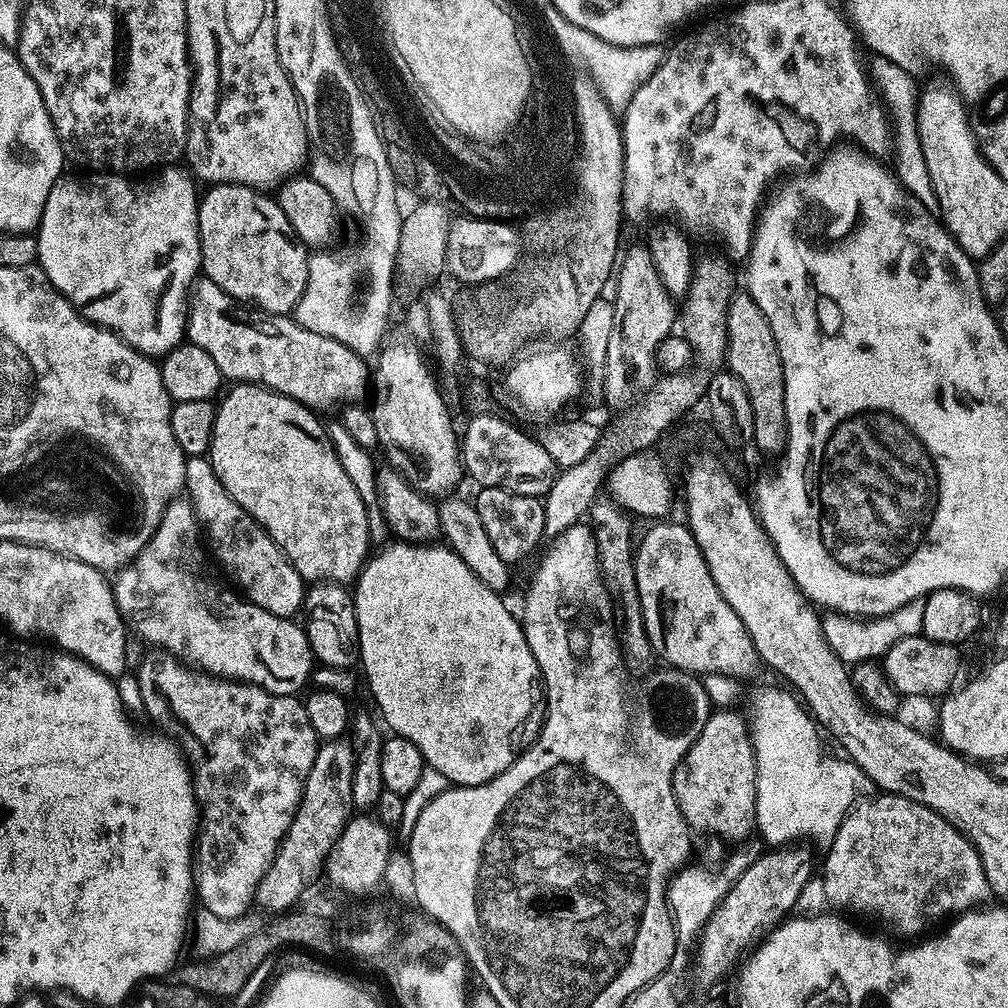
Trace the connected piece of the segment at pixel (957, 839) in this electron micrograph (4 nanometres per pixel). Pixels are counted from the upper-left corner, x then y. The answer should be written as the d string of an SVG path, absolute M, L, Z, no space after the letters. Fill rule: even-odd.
M876 794L873 800L868 800L865 804L858 805L857 808L853 807L840 824L840 829L834 838L834 842L827 845L826 852L828 852L828 857L824 860L825 898L836 908L845 908L846 911L857 912L860 916L878 916L882 921L890 924L894 931L902 932L908 936L916 936L912 938L923 937L933 931L931 928L935 924L941 923L940 925L943 925L949 918L963 916L966 912L971 912L987 905L993 899L992 887L982 870L982 862L980 861L980 855L976 853L976 847L953 824L946 822L946 818L942 818L934 810L922 806L917 800L911 800L905 796Z

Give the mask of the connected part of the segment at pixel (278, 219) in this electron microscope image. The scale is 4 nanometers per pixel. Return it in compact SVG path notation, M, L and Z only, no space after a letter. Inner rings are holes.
M214 184L198 200L200 213L200 267L203 275L213 280L235 300L247 302L261 312L287 316L293 311L306 284L309 249L298 238L294 226L282 214L279 203L263 191L247 188L245 184Z

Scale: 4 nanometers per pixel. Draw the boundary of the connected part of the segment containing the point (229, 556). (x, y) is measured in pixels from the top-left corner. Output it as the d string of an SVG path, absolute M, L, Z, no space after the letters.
M207 455L187 457L184 486L186 497L188 496L189 502L192 503L191 515L196 517L197 525L202 526L203 531L204 528L208 531L208 548L212 551L213 558L224 567L225 574L237 584L235 587L252 604L262 606L262 610L270 610L270 614L275 616L295 617L297 615L295 612L299 608L301 611L306 600L306 595L304 596L306 581L298 574L298 570L294 570L292 563L284 557L284 551L272 541L270 534L266 534L262 525L253 516L246 514L246 510L242 510L242 506L238 506L234 498L230 498L218 474L214 474L214 466Z

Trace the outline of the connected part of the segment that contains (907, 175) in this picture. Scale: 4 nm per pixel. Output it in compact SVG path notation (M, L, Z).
M877 55L873 59L870 68L868 67L868 74L875 91L877 88L888 110L886 114L889 118L891 129L892 126L894 128L894 156L896 158L894 170L900 183L926 206L926 210L937 213L939 206L934 194L933 184L930 182L929 171L926 169L920 135L917 132L918 87L916 88L914 84L915 79L907 70L900 68L900 66L882 55Z

